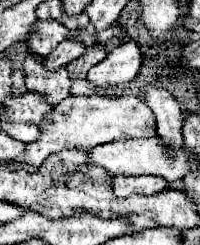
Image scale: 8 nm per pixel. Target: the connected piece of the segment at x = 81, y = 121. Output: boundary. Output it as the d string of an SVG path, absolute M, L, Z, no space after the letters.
M81 95L81 97L67 97L59 105L55 105L45 121L39 125L41 135L25 145L25 153L17 159L17 163L39 167L51 153L69 147L83 147L93 149L97 145L109 143L113 139L125 137L153 137L155 131L155 117L153 111L147 107L145 101L139 97L123 95L123 97L101 97L101 95Z

